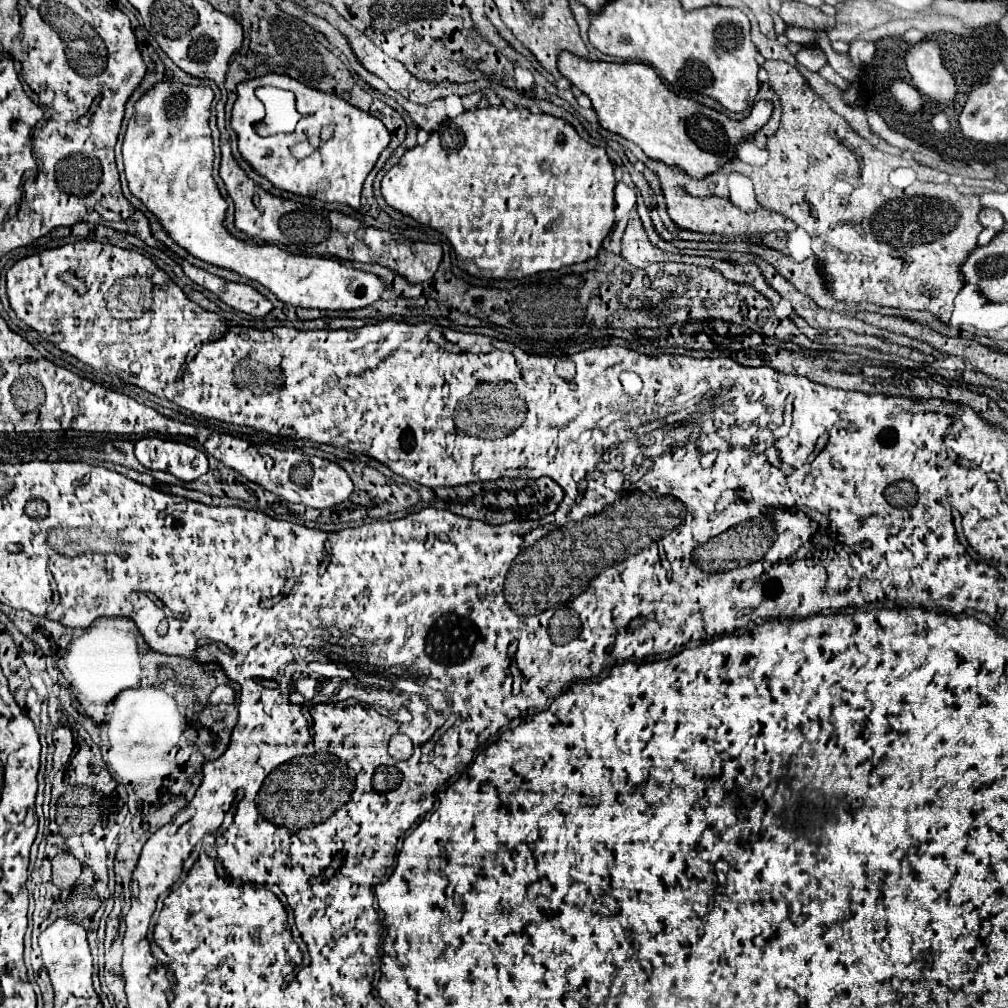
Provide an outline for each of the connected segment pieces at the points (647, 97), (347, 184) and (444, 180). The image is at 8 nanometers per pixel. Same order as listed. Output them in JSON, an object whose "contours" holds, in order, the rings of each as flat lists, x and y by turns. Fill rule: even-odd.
{"contours":[[[564,51,558,57,558,69,574,87,590,97,600,125,606,131,634,141,650,159,678,167,692,179,704,179,736,159,736,145,758,133,774,111,770,101,756,101,742,121,730,119,694,99,678,97,662,83,658,73,644,63,596,63]],[[268,73,268,75,264,75,264,77,258,77,258,79,250,79,250,81,242,81,240,85,238,85,238,99,236,99,236,103,234,103,234,109,232,109,232,129,236,131,236,135,238,135,238,151,240,151,240,155,244,157,244,161,258,173,258,175,262,175,262,177,266,177,274,187,278,187,278,189,282,189,282,191,290,191,290,193,296,193,296,195,310,195,310,197,316,197,316,199,320,199,320,201,328,201,328,203,346,203,346,205,350,205,350,207,354,207,354,209,358,209,358,205,360,205,360,191,362,191,362,183,364,183,364,179,366,179,366,175,372,171,372,167,376,165,376,161,378,161,378,155,382,153,382,149,390,143,390,135,388,135,388,131,386,131,386,127,382,125,382,121,380,119,374,119,372,115,368,115,368,113,364,113,364,111,358,111,356,107,352,107,350,103,346,103,344,99,336,99,336,95,328,95,328,93,320,93,320,91,316,91,316,89,310,89,310,87,306,87,306,85,302,85,300,81,296,81,296,79,292,79,292,77,288,77,288,75,278,75,278,73],[262,85,276,85,276,87,280,87,280,89,288,89,288,91,292,91,294,95,296,95,296,107,304,108,302,111,306,111,304,113,304,117,298,122,296,125,296,129,294,129,294,133,290,133,290,135,272,135,272,137,258,137,256,133,254,133,254,127,258,125,258,123,254,123,254,125,250,125,250,115,252,115,252,101,256,103,256,95,254,95,254,91,258,89,258,87,262,87],[328,123,334,123,336,125,336,129,334,129,334,135,328,139,328,141,322,141,322,137,320,137,320,129,322,129,322,125,328,125],[300,141,308,141,310,145,312,145,312,153,308,155,308,157,304,157,304,159,298,159,298,157,294,157,292,155,292,147,294,145,298,145]],[[504,105,500,107,486,107,486,109,476,109,476,111,464,111,456,119,446,119,438,131,430,135,430,139,424,145,416,145,408,149,398,165,394,165,384,177,382,177,382,197,386,203,400,211,402,215,412,217,414,221,432,227,434,231,442,233,454,253,456,253,456,265,478,279,522,279,530,277,540,271,558,271,560,267,574,265,574,263,584,263,588,259,594,259,602,247,602,241,610,233,614,225,614,187,616,187,616,177,614,177,614,165,610,163,606,149,594,147,586,143,576,129,566,123,564,119,556,119,546,113,530,113,528,109,506,109]]]}

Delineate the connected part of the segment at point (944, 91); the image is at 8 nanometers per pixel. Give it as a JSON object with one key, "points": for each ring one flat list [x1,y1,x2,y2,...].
{"points":[[920,41,904,53,906,67,914,87,934,101,950,101,956,95,956,83,942,63,942,53,934,41]]}

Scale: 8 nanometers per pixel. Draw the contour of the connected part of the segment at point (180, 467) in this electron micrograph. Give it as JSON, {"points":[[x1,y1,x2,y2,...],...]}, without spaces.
{"points":[[144,437,136,443,136,459,150,471,166,471,182,481,198,479,208,471,206,453,180,441]]}

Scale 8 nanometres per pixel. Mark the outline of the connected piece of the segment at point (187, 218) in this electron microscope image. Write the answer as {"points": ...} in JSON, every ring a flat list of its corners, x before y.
{"points":[[174,81,158,83,146,91,136,103,136,113,128,123,122,143,130,193,158,219,168,237,192,257,258,281,284,303,306,309,348,311,378,301,384,293,384,283,372,273,356,271,326,257,292,255,276,245,256,245,250,239,238,239,228,233,224,227,228,203,212,179,214,149,208,127,212,99,210,87]]}

